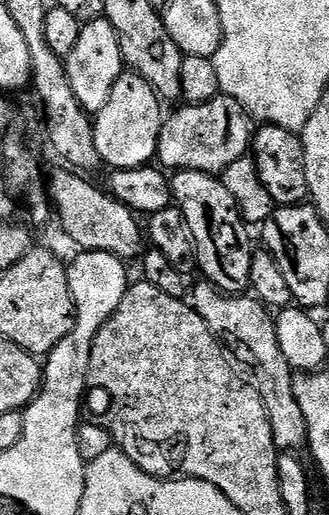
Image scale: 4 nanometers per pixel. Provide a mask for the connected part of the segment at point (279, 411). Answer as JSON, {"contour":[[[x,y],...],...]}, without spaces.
{"contour":[[[193,283],[190,288],[192,307],[217,337],[233,336],[234,339],[241,340],[245,350],[252,355],[252,360],[256,363],[254,383],[262,398],[262,406],[266,406],[266,418],[270,418],[270,434],[274,434],[277,449],[284,454],[296,454],[307,449],[306,417],[302,414],[302,406],[298,406],[298,398],[294,398],[294,369],[286,362],[282,346],[278,346],[276,322],[268,305],[257,300],[252,294],[229,294],[210,283],[199,283]]]}

